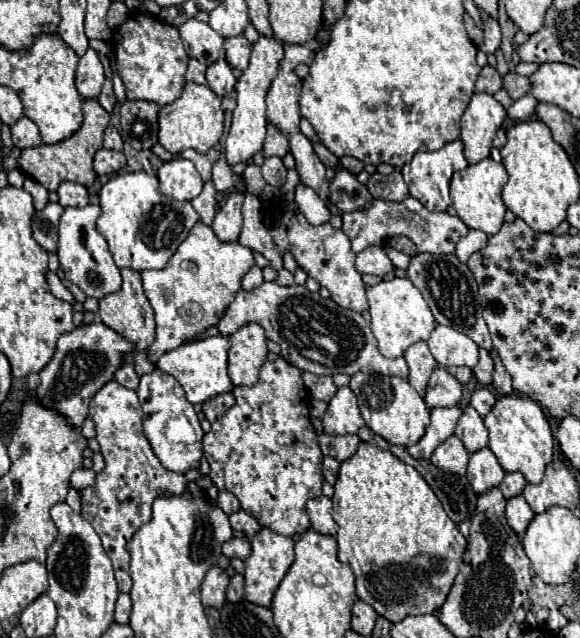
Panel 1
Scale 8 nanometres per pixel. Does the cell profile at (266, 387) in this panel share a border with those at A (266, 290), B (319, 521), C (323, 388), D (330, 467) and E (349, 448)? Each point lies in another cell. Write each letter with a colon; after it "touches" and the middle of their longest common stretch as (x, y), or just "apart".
A: touches (291, 363)
B: touches (306, 509)
C: touches (305, 386)
D: touches (322, 469)
E: touches (319, 446)

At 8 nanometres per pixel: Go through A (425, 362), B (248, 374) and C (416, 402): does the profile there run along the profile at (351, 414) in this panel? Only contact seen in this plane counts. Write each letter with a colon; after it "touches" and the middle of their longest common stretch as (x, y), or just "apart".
A: apart
B: apart
C: touches (358, 403)

